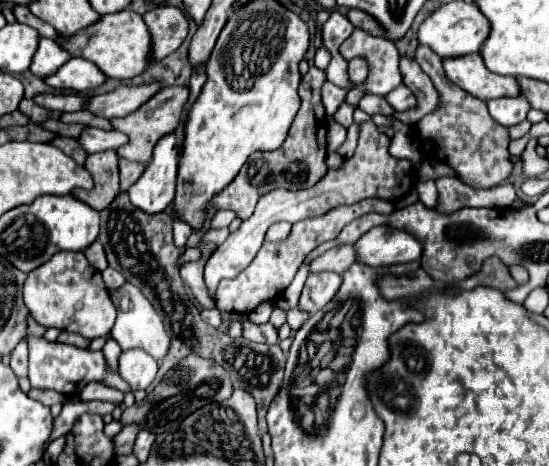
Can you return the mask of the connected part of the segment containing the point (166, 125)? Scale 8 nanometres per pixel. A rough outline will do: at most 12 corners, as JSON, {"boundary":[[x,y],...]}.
{"boundary":[[160,88],[112,128],[130,140],[116,152],[150,162],[152,148],[178,126],[188,88]]}

